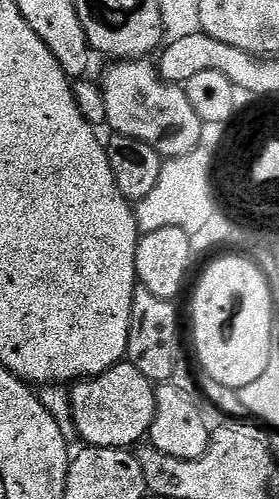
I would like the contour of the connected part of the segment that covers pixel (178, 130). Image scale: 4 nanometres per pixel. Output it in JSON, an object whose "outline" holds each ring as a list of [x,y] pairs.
{"outline":[[[147,59],[120,60],[108,69],[101,86],[106,104],[106,124],[116,136],[144,141],[162,158],[182,157],[202,144],[204,122],[187,100],[182,86],[163,81],[156,66]]]}

